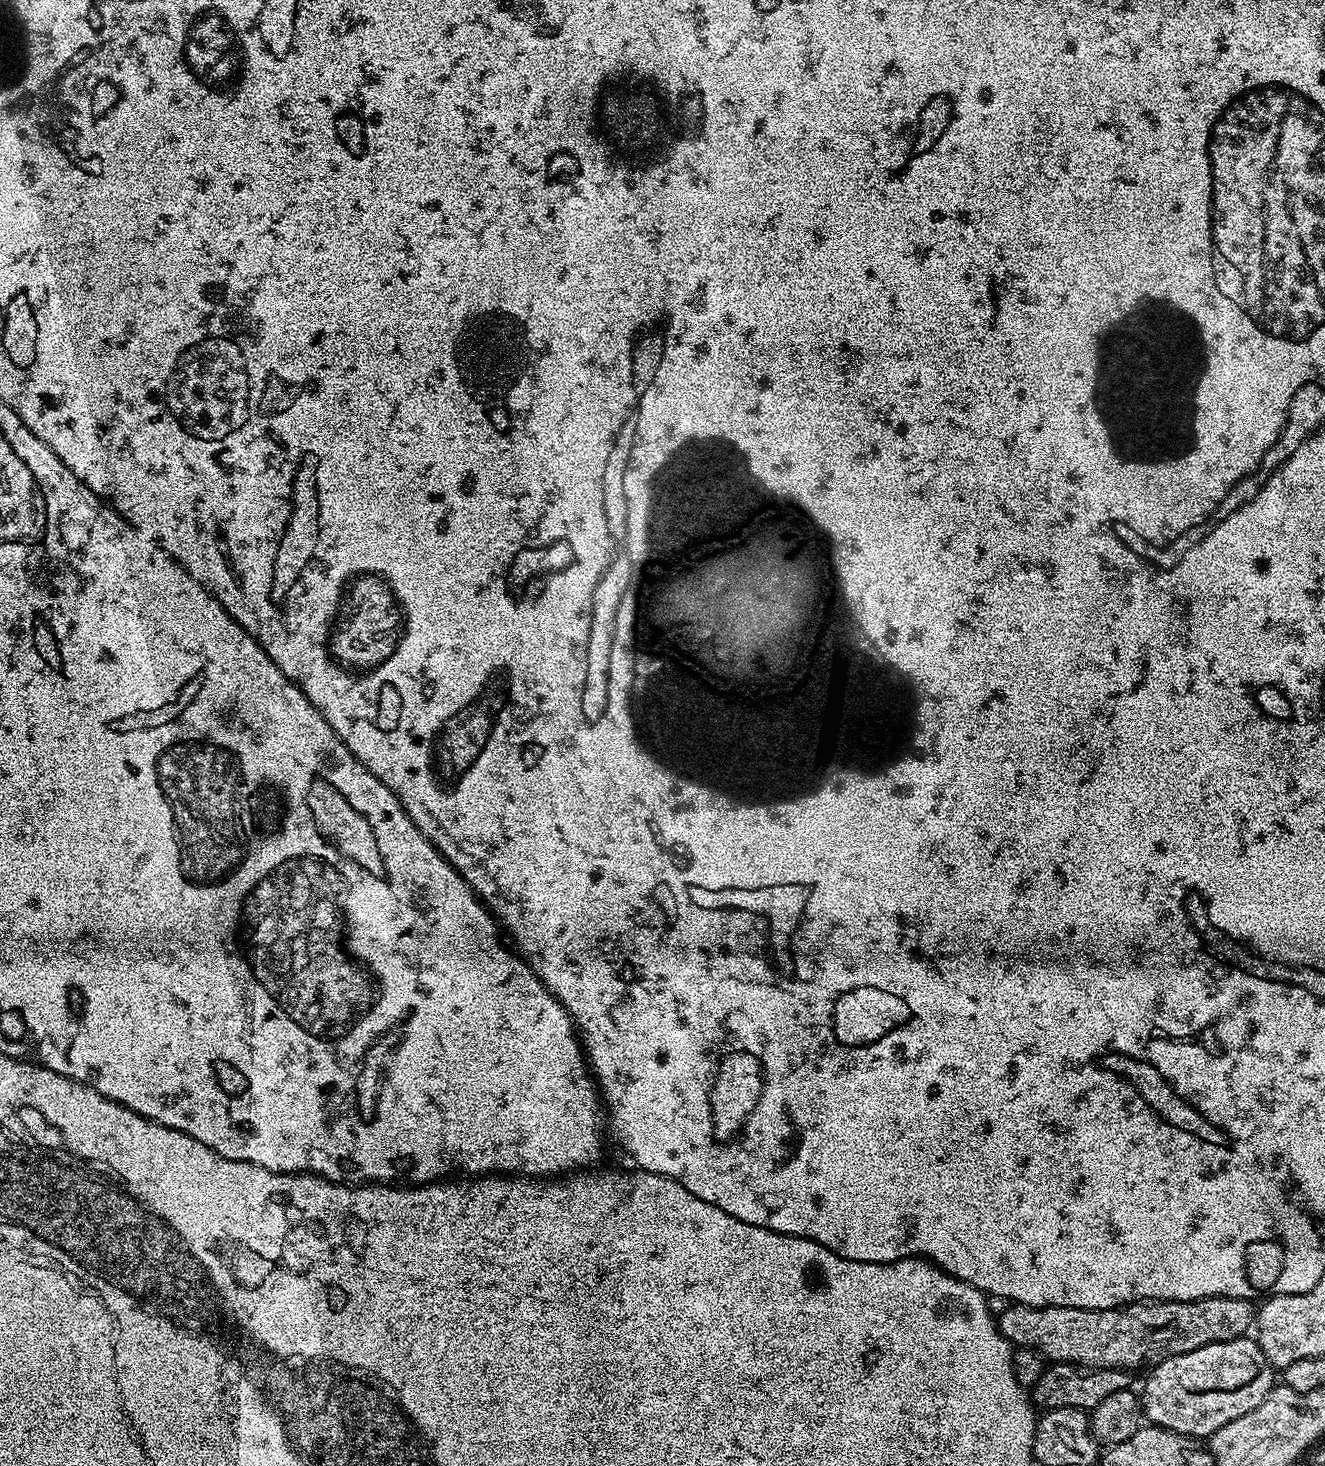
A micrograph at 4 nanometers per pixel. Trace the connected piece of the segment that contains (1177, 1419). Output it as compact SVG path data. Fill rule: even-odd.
M1248 1336L1202 1346L1190 1354L1168 1356L1148 1374L1142 1391L1145 1421L1185 1438L1207 1438L1226 1422L1250 1414L1254 1406L1262 1406L1274 1386L1271 1362Z

